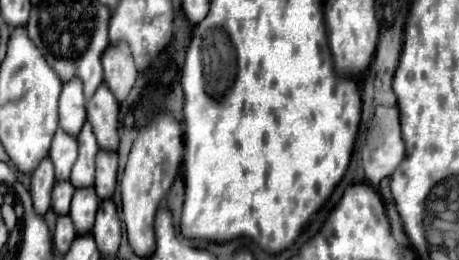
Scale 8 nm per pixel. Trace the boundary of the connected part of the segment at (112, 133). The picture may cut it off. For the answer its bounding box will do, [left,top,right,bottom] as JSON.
[86,86,118,152]

